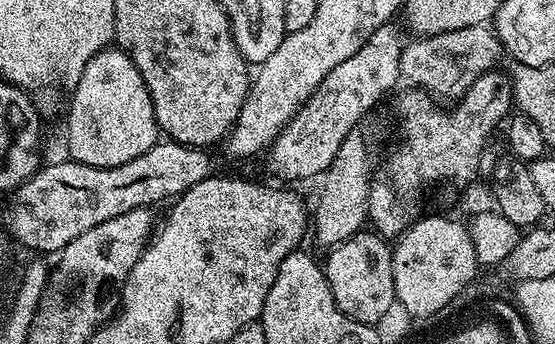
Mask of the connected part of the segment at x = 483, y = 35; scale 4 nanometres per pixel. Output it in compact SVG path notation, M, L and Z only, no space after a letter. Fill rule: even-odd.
M471 25L454 32L417 37L400 51L400 74L408 84L446 100L456 100L456 90L464 95L474 80L495 67L502 47L499 35L489 25Z

